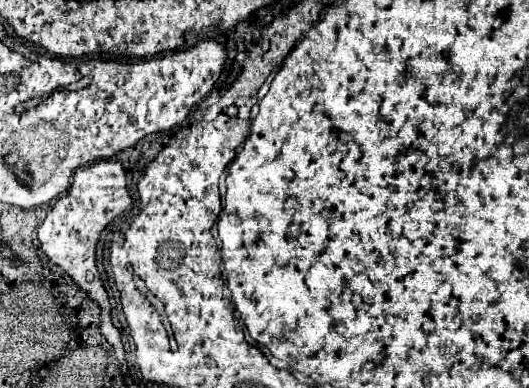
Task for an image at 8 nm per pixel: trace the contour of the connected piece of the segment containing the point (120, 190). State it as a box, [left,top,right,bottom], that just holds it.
[39,159,131,363]

